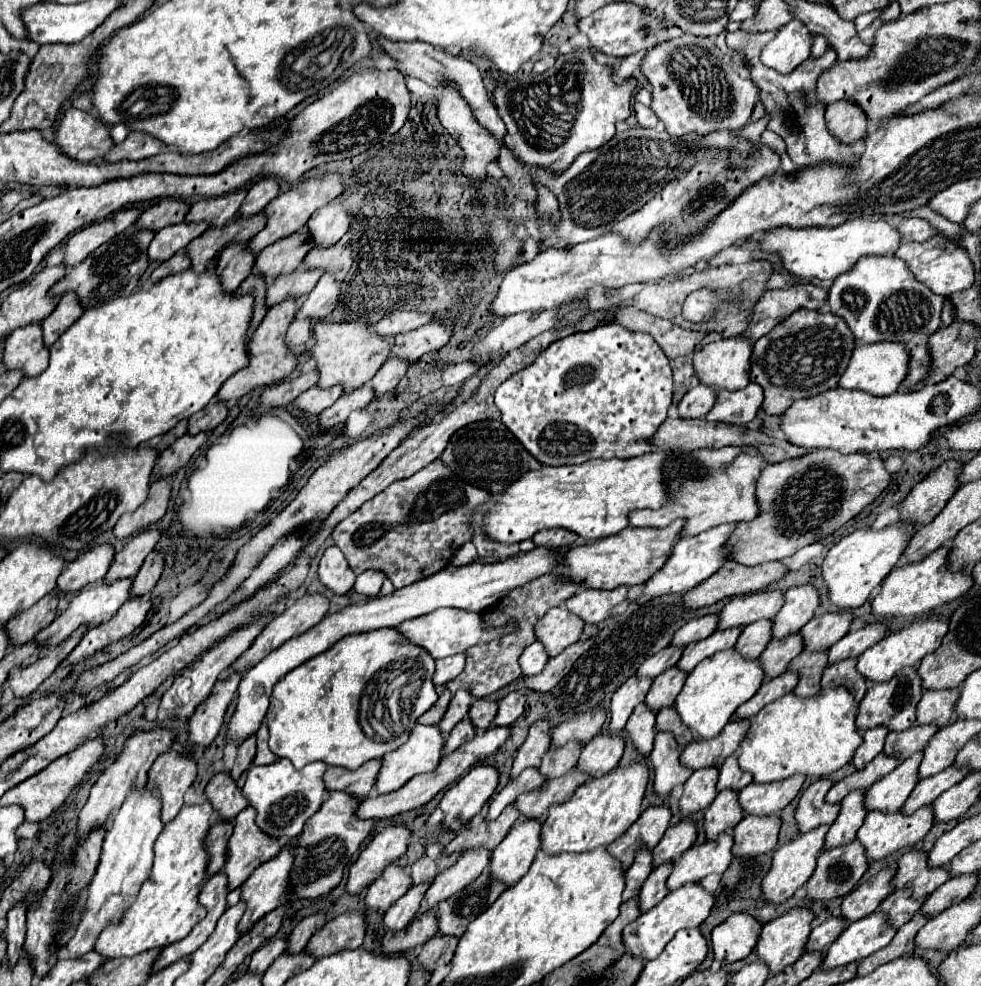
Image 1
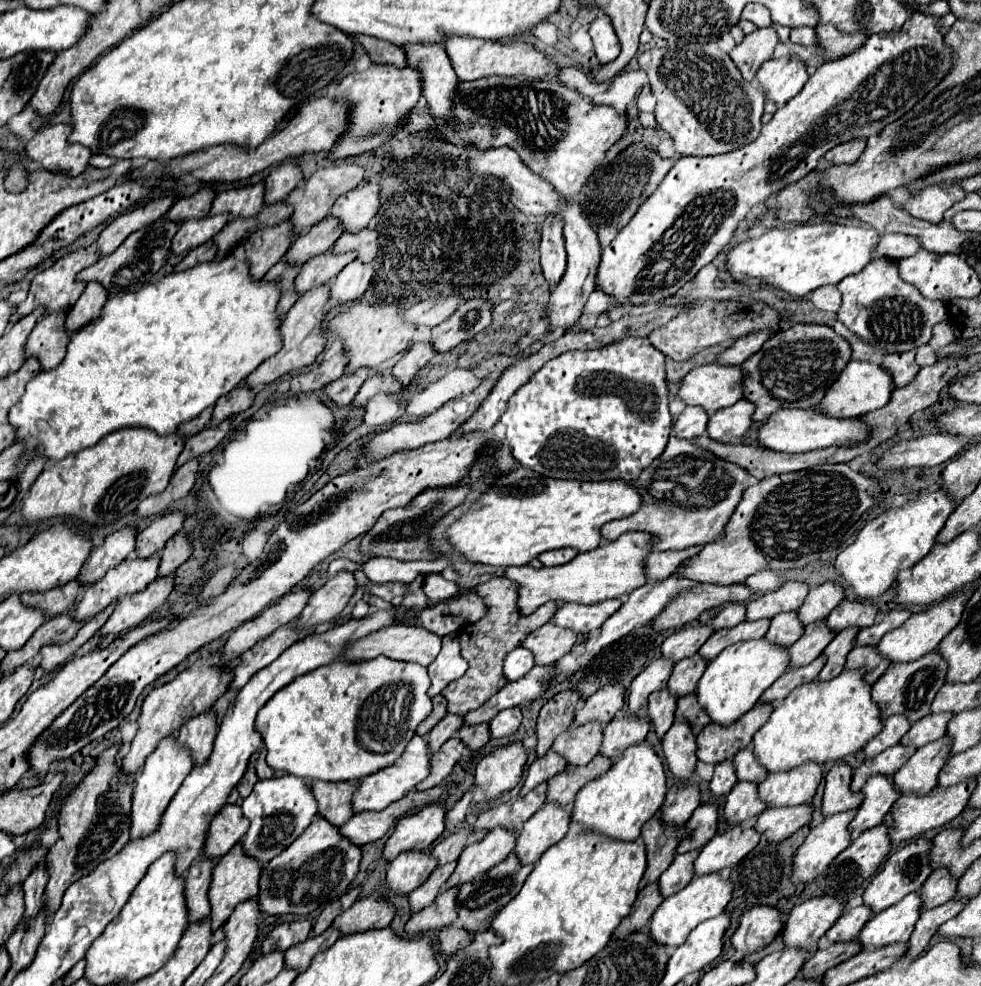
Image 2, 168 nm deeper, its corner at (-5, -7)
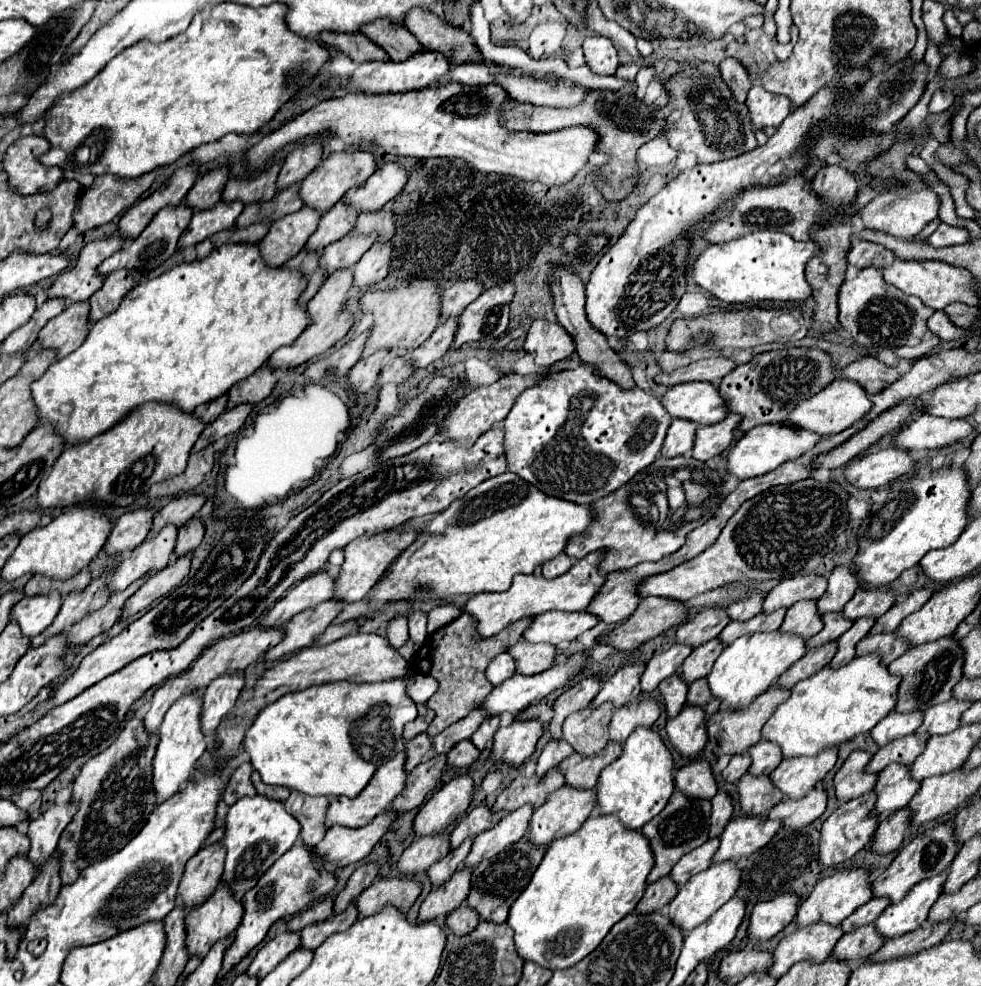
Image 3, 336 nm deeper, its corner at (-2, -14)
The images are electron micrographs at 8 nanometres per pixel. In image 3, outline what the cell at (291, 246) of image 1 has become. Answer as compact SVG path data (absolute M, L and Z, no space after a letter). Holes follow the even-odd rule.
M337 202L327 214L321 216L317 230L313 232L313 236L305 244L305 250L319 252L327 244L341 240L343 236L347 236L353 230L355 220L357 220L357 212L353 212L347 204Z

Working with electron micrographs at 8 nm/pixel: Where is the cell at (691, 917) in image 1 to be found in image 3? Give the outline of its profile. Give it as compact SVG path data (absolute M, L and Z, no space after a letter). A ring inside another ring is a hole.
M731 860L723 862L723 864L713 864L707 870L691 876L689 882L679 888L679 894L667 906L671 924L677 926L683 934L691 932L695 926L709 920L727 900L731 900L735 896L737 884L739 884L739 870L737 870L735 862L731 862Z

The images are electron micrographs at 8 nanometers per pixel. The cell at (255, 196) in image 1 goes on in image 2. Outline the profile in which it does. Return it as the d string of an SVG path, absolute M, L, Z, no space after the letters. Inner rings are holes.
M282 163L266 177L266 203L276 203L288 197L288 193L302 181L302 169L294 163Z

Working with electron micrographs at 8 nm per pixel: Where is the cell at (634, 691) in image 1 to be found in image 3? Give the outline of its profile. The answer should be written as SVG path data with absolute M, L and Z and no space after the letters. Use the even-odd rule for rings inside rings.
M673 644L669 650L665 650L665 652L661 652L661 654L655 654L655 656L647 662L645 672L643 672L643 676L641 676L641 692L647 692L647 694L655 692L657 686L659 686L665 678L673 676L673 674L681 668L683 660L685 660L689 654L691 654L691 648L685 648L685 646L679 646L679 644Z

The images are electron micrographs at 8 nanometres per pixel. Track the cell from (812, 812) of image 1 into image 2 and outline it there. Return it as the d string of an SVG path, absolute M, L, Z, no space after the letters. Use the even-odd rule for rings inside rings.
M844 761L840 765L834 765L826 775L826 789L824 789L824 801L822 801L822 813L834 815L840 811L856 809L860 805L862 791L852 791L852 767Z

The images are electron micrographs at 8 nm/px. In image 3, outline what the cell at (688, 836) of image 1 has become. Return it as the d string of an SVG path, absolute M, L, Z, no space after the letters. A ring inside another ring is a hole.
M717 792L711 800L711 818L709 818L709 838L715 838L723 832L733 812L731 798L725 792Z

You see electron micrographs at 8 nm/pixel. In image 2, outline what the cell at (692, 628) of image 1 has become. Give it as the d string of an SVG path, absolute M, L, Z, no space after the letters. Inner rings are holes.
M728 603L728 605L718 613L718 617L714 617L714 621L712 621L714 631L724 629L724 627L734 627L734 625L742 623L742 621L746 619L744 613L746 613L746 605L744 605L744 603Z

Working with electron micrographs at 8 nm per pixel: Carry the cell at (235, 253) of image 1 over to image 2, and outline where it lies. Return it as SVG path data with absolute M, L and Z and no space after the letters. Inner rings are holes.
M284 221L274 227L258 229L256 233L252 233L244 241L252 277L262 279L264 273L268 273L268 269L286 255L294 237L296 237L296 233L294 233L294 227L290 221Z

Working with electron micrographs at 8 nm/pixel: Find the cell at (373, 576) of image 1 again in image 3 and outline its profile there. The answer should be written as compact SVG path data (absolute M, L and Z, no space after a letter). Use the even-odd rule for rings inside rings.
M347 620L347 622L343 622L343 624L333 624L333 626L329 626L329 628L325 630L325 634L323 634L321 638L317 638L315 642L317 642L317 644L331 644L331 642L335 642L335 640L339 640L339 638L355 632L355 630L359 630L357 620Z

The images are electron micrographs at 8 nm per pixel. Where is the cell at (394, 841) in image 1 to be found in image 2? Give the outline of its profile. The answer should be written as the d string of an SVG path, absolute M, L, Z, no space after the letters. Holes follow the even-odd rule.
M432 803L428 807L422 807L418 813L402 817L396 823L392 837L384 845L384 857L392 861L402 851L430 847L442 835L444 819L446 819L444 803Z

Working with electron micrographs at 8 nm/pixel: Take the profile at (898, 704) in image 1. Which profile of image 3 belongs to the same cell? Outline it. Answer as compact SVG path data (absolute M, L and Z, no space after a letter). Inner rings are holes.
M941 638L917 648L907 650L903 656L889 664L889 672L901 676L897 690L897 712L925 712L927 708L947 702L953 686L961 680L961 648L953 644L953 638Z

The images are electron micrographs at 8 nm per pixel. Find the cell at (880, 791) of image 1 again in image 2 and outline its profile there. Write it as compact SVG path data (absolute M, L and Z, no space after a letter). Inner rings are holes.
M948 735L922 745L908 763L894 775L894 783L902 793L918 791L928 793L936 787L936 777L952 751L952 739Z

